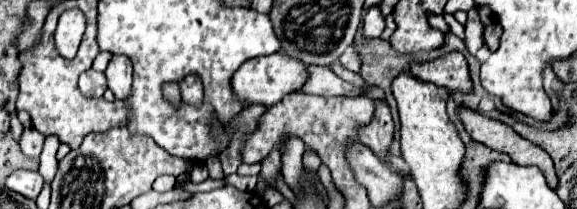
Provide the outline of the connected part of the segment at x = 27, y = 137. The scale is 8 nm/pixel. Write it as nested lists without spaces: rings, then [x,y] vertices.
[[[31,122],[23,124],[23,128],[24,131],[19,142],[21,150],[40,154],[42,146],[44,146],[45,136],[38,134],[38,131],[32,126]]]

